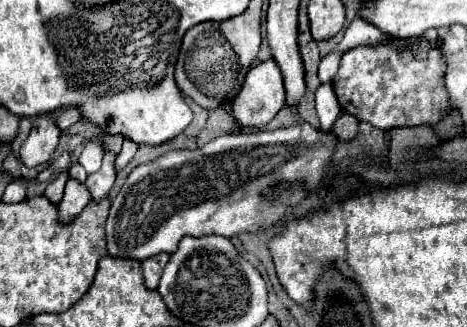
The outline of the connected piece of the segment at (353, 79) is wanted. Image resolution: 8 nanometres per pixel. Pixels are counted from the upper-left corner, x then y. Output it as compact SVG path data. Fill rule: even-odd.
M418 36L414 40L404 40L404 46L356 46L350 48L342 60L338 74L334 76L334 92L338 96L338 102L344 112L356 116L362 122L370 122L372 126L380 130L400 128L400 126L432 126L438 124L444 116L450 114L450 94L444 86L444 74L446 74L446 58L440 48L436 48L438 42L430 42L424 36Z

